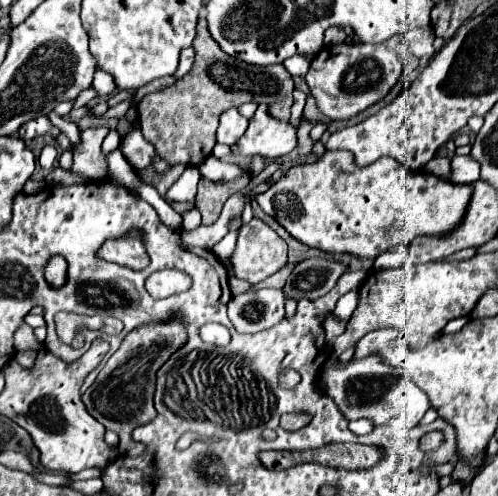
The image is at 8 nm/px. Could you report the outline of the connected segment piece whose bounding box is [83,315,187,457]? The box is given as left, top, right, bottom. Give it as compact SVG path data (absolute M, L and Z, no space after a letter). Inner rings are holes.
M179 315L167 319L167 323L145 323L135 327L121 343L119 351L109 357L105 367L99 371L95 383L85 391L83 403L105 429L111 429L119 435L119 453L121 455L141 455L145 445L131 439L131 431L139 425L145 425L155 419L157 411L153 407L155 393L155 373L159 367L177 353L187 343L187 329Z

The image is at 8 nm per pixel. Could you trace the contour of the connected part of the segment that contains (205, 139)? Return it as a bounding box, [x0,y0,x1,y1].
[137,17,293,165]

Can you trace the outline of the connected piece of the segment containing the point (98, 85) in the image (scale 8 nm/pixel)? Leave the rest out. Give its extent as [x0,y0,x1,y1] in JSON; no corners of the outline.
[93,69,117,97]

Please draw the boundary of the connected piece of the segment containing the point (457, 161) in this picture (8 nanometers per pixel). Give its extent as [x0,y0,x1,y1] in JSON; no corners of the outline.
[451,155,479,183]

